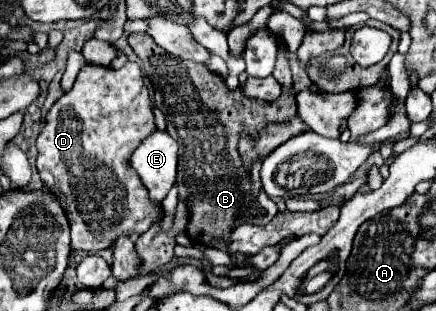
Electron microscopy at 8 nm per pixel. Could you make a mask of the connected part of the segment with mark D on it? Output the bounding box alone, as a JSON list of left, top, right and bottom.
[37,61,163,253]

